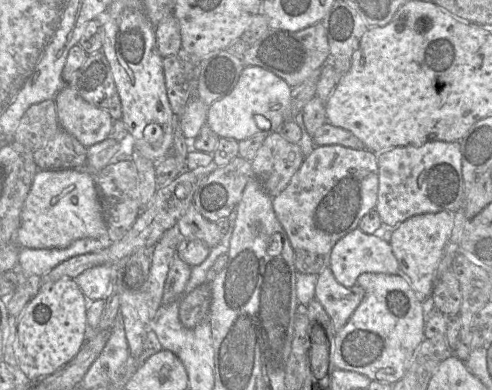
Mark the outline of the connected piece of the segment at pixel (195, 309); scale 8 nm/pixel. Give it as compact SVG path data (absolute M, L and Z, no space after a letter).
M206 281L190 293L183 295L179 305L181 324L185 328L192 329L209 320L211 302L211 281Z

